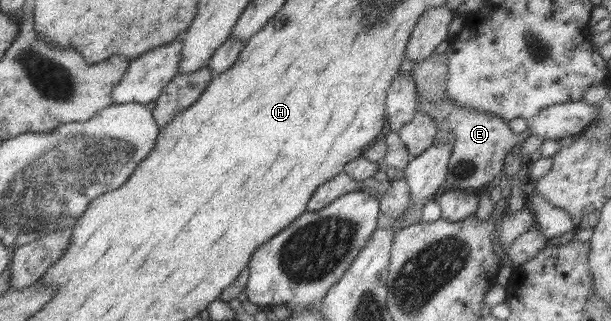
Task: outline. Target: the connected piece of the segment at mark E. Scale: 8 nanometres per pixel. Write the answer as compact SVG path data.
M444 53L432 54L413 63L410 76L415 81L417 109L433 119L437 130L448 130L452 135L446 179L441 190L461 189L477 192L501 172L504 156L520 144L519 133L513 133L507 122L496 114L454 105L446 93L448 60Z

